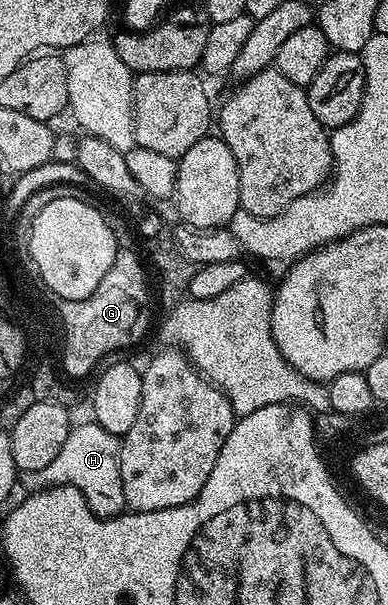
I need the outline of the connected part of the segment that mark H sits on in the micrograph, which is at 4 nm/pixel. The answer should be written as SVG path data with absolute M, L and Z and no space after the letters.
M88 421L72 426L69 437L65 437L65 445L61 445L61 453L45 465L45 469L26 472L25 479L31 489L44 487L76 487L85 497L89 509L100 519L114 519L124 514L127 502L125 489L121 485L121 469L119 468L120 436L101 429L101 425Z

